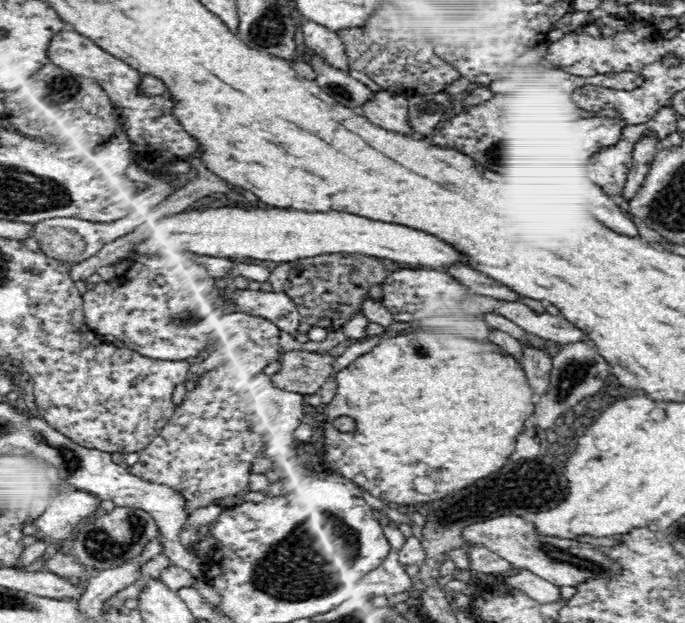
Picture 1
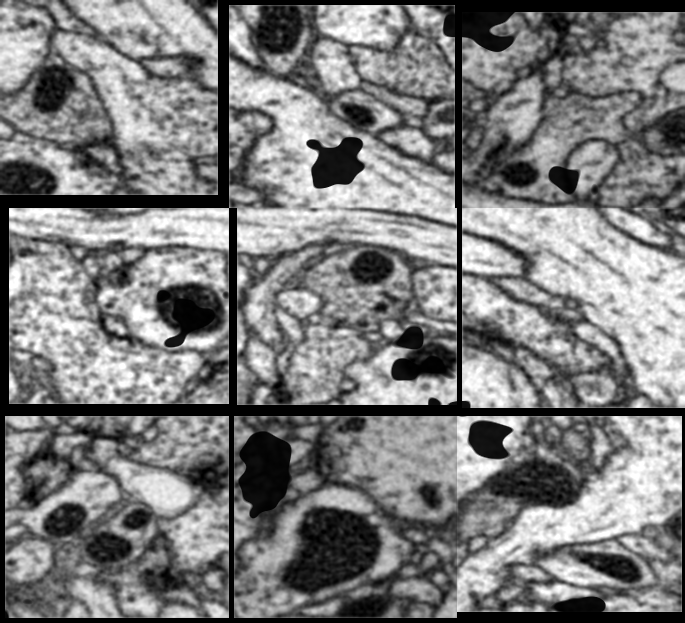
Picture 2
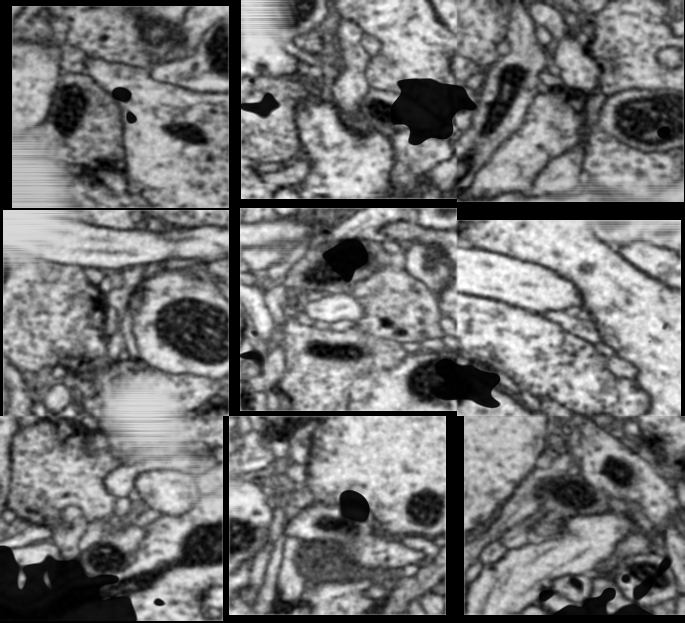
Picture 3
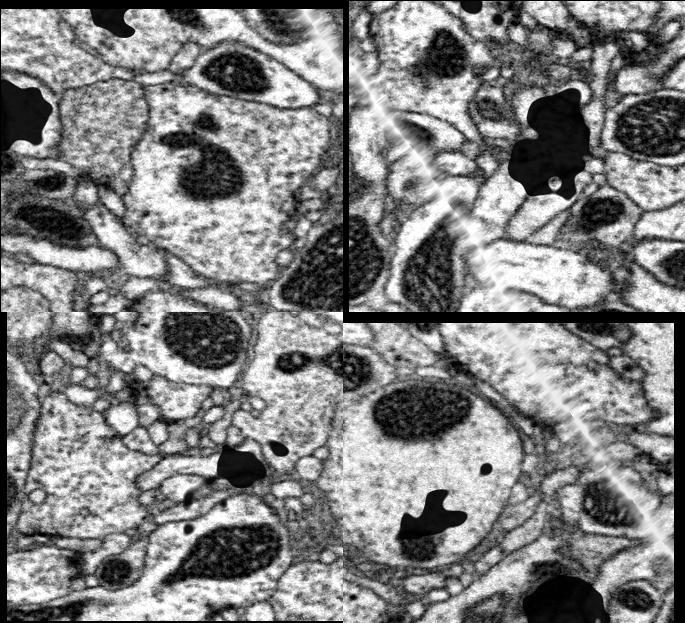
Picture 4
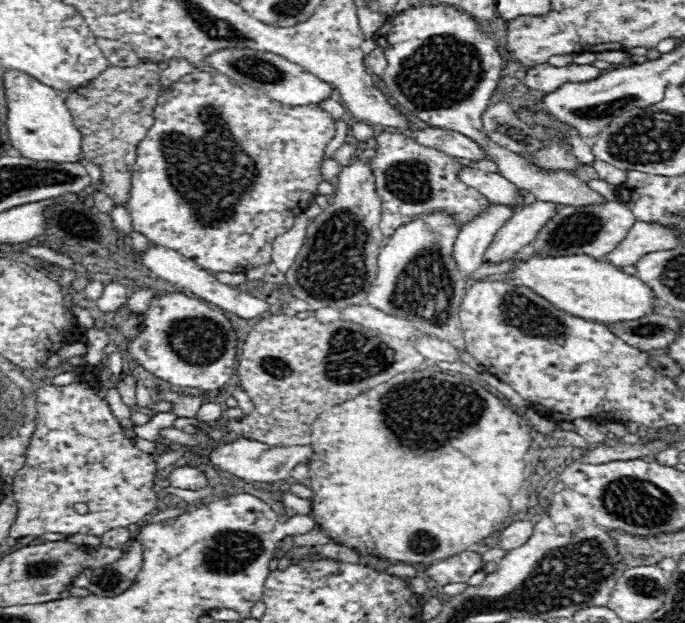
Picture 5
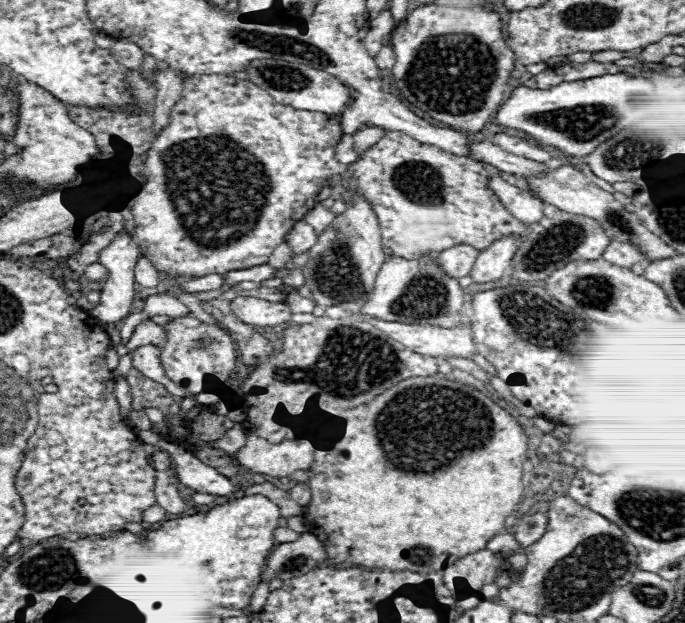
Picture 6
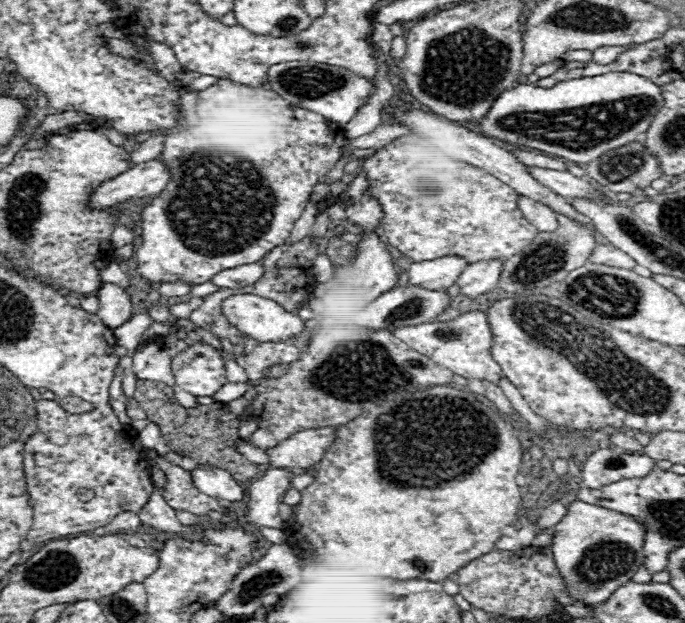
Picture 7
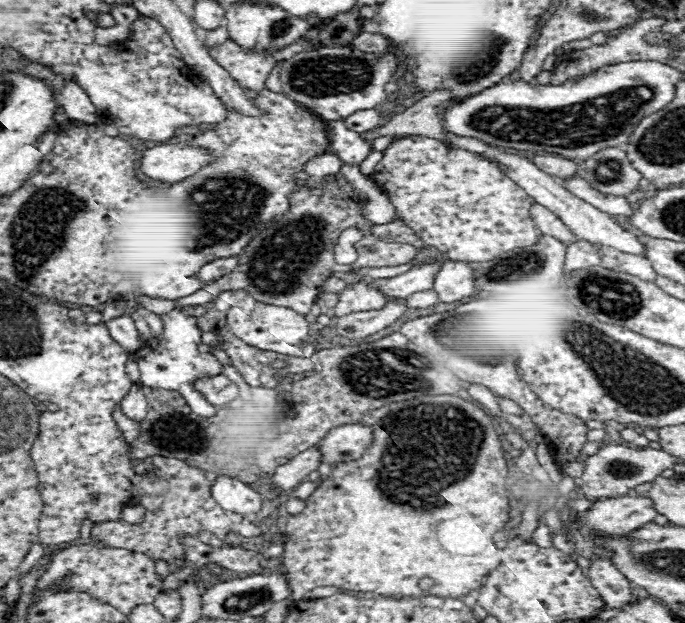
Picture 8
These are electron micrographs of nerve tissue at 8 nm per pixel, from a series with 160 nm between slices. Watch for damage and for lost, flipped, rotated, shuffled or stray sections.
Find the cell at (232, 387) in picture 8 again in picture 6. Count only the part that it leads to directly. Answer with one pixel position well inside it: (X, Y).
(199, 356)

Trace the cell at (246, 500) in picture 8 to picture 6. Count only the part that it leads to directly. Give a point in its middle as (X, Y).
(190, 472)

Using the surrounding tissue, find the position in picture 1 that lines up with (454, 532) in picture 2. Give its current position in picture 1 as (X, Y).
(445, 533)

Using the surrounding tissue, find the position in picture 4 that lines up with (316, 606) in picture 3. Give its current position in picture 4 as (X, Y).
(330, 616)

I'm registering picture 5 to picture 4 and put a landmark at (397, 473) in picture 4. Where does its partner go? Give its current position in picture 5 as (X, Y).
(405, 458)

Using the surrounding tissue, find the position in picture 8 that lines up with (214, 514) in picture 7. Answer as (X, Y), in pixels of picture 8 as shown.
(220, 520)

